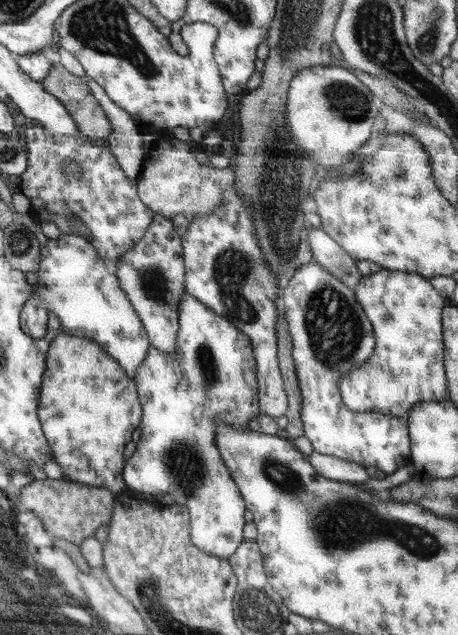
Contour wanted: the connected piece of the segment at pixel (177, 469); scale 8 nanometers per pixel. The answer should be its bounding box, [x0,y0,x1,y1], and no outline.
[122,295,261,559]

